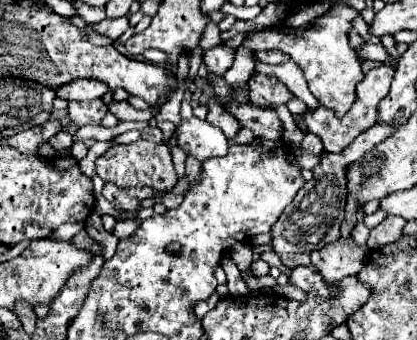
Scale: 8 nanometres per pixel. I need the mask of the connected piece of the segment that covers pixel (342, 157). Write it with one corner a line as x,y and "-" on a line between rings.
373,125
369,131
363,131
349,147
345,147
341,153
321,153
319,165
313,169
313,183
307,181
301,191
295,195
295,199
285,207
277,223
273,225
273,251
277,255
283,253
311,253
317,247
323,247
325,243
331,243
333,239
339,239
341,235
341,223
345,215
345,203
347,203
347,167
355,163
359,157
363,157
367,151
371,151
375,145
385,141
389,135
389,127

